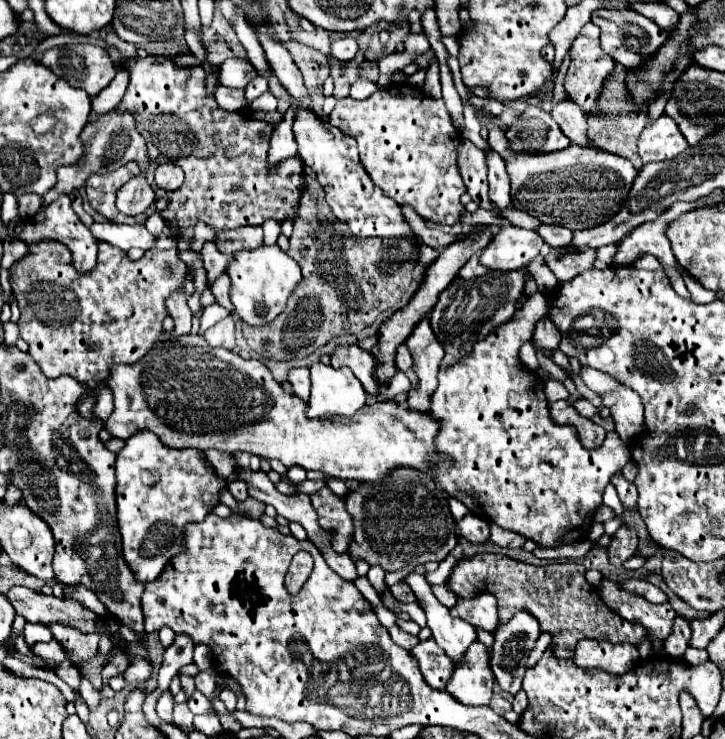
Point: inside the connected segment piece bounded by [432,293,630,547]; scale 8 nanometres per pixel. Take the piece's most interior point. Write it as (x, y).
(527, 474)

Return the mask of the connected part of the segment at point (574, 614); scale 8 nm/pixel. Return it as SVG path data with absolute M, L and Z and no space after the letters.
M484 553L460 559L448 579L448 589L460 599L476 597L480 591L492 593L498 599L500 623L510 621L518 609L530 611L530 615L538 619L542 633L552 635L552 653L560 659L570 659L574 655L574 645L580 639L606 639L612 643L626 641L632 645L640 639L648 639L642 625L624 621L600 599L598 589L588 585L584 573L586 567L580 563L550 563L546 567L534 567L502 555Z

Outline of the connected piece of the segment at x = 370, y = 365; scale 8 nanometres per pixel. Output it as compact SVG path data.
M350 345L350 347L336 347L330 355L330 365L332 367L348 367L352 369L352 373L358 377L358 381L362 381L362 387L368 391L368 393L374 393L374 395L380 395L384 389L376 383L374 379L374 369L376 369L376 361L374 357L360 349L358 345Z

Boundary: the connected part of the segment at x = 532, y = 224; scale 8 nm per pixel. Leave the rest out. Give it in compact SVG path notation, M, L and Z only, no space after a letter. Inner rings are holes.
M510 207L510 211L504 211L504 217L514 225L514 227L524 227L524 229L538 229L540 221L528 213L522 213L522 211L514 211L514 207Z

